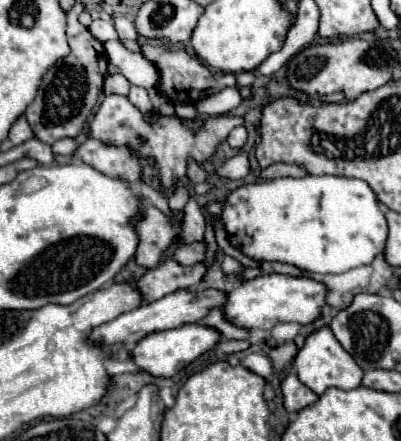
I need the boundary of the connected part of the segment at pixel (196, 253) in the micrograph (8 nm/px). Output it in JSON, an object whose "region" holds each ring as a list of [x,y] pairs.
{"region":[[[193,242],[193,244],[183,244],[175,250],[173,260],[179,262],[181,266],[193,266],[203,260],[205,254],[205,242]]]}

